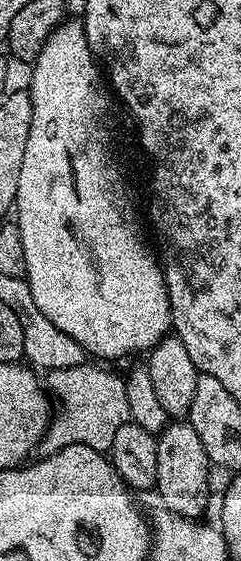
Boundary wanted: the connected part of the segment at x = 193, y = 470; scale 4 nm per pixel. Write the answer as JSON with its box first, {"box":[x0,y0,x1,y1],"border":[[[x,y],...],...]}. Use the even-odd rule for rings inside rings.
{"box":[155,418,210,518],"border":[[[176,418],[167,423],[156,436],[158,446],[158,474],[155,491],[160,492],[159,503],[169,508],[176,516],[200,518],[208,504],[208,468],[210,461],[198,438],[198,430],[184,418]]]}

